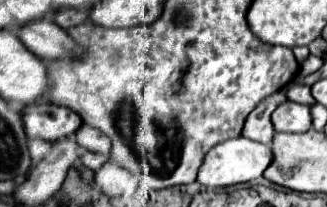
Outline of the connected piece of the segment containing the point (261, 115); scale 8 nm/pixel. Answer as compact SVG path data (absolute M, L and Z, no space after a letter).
M282 90L276 92L274 96L268 96L266 100L262 100L262 104L258 104L258 108L254 108L254 112L250 112L250 116L246 118L246 124L242 128L242 136L250 138L250 140L258 140L262 144L270 144L272 136L274 136L274 126L270 122L270 114L284 100L286 100L286 96Z

